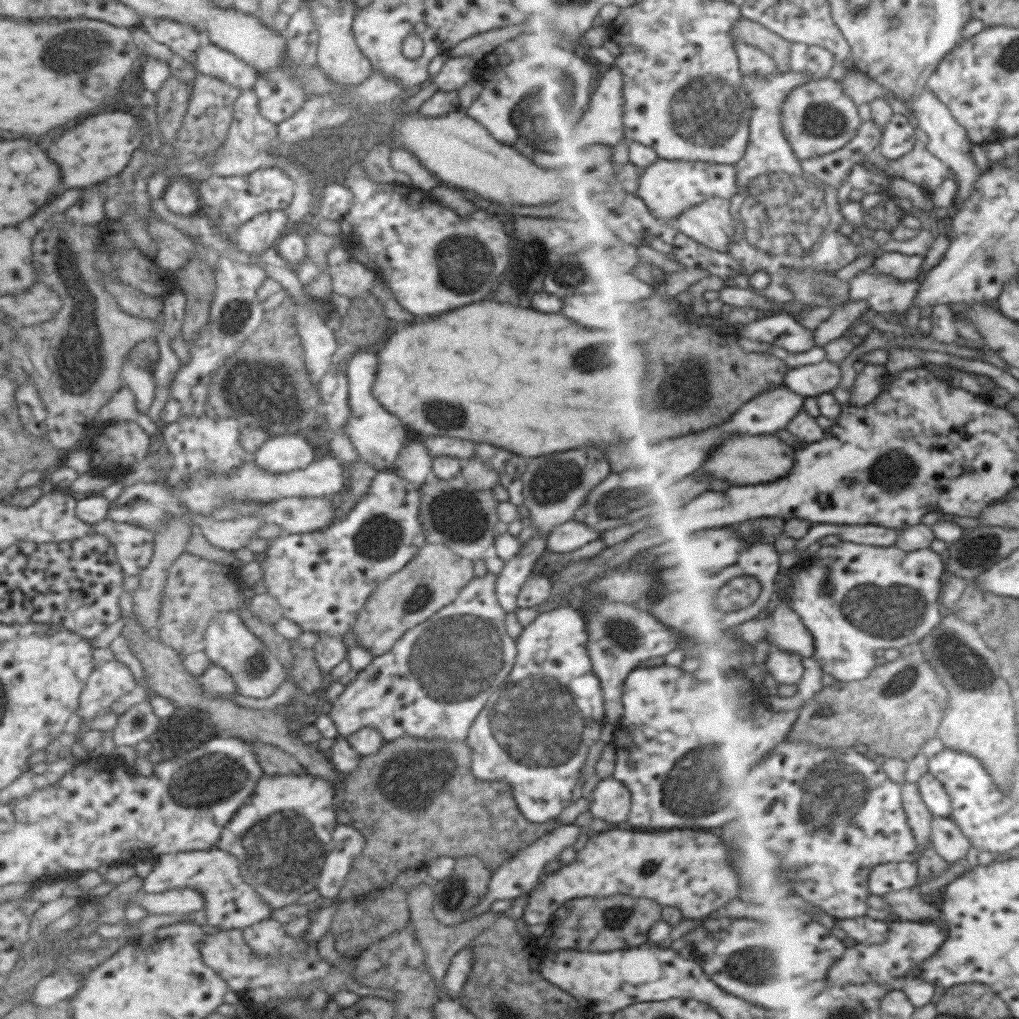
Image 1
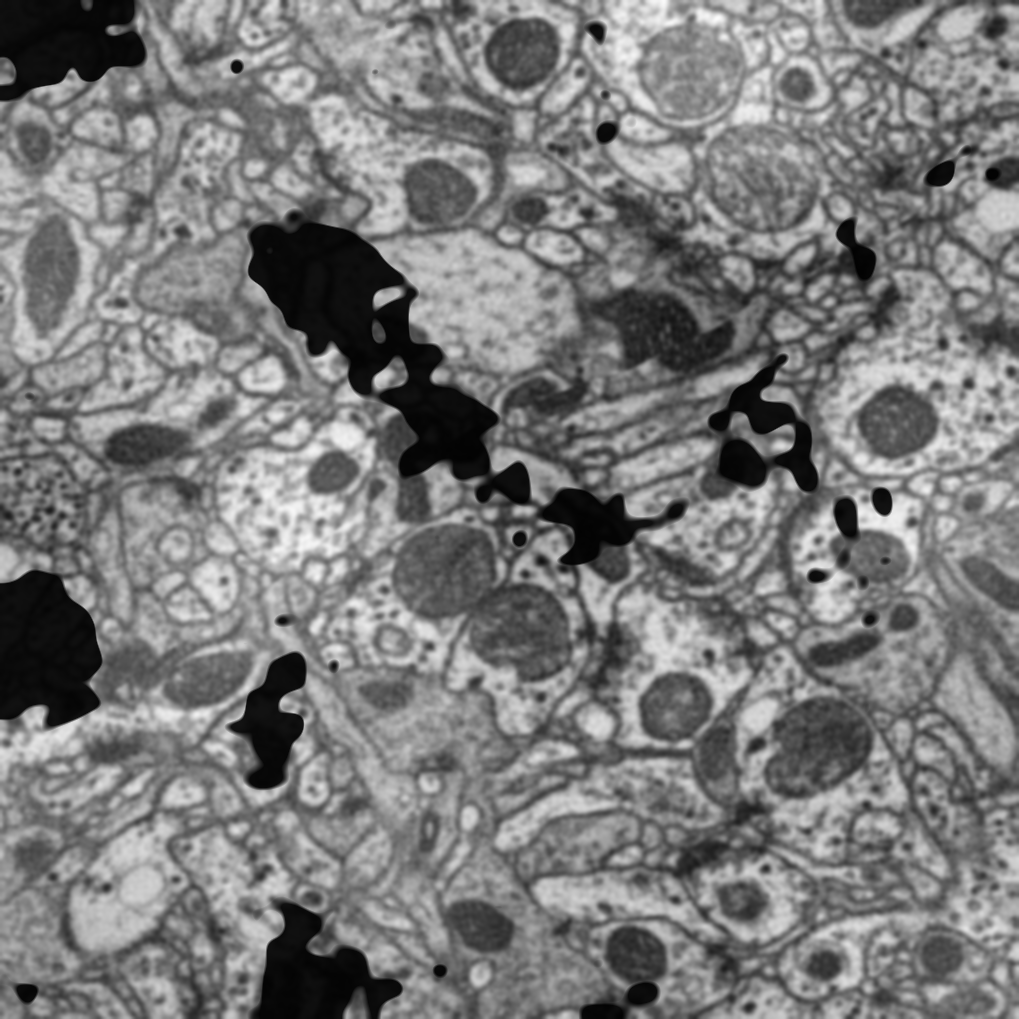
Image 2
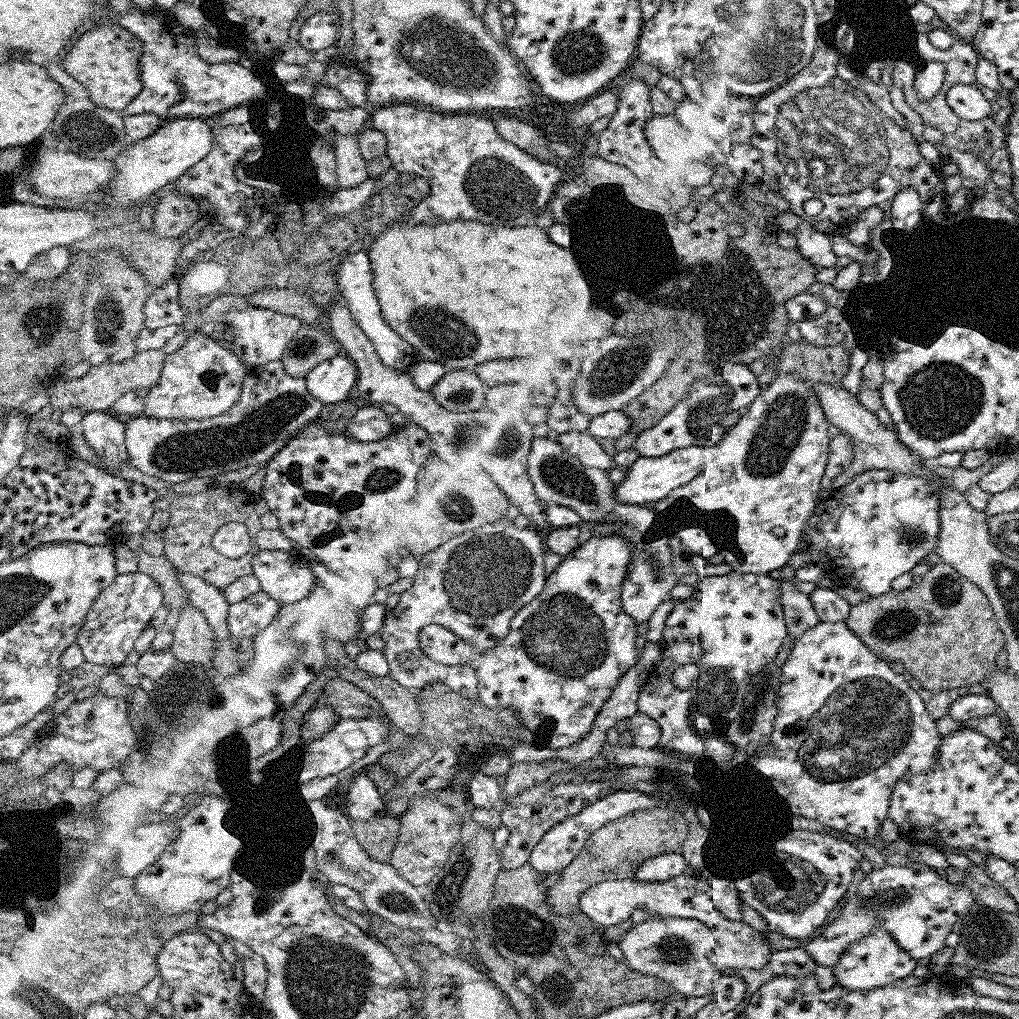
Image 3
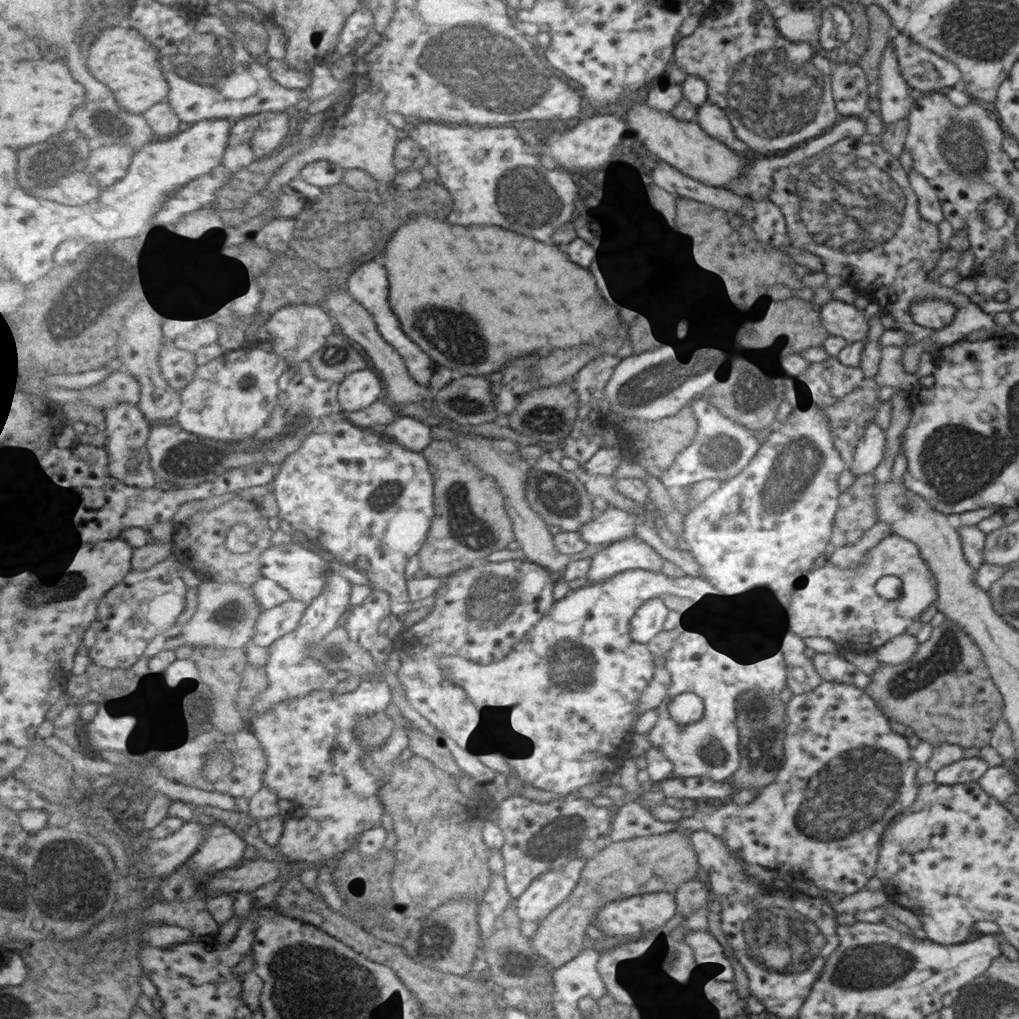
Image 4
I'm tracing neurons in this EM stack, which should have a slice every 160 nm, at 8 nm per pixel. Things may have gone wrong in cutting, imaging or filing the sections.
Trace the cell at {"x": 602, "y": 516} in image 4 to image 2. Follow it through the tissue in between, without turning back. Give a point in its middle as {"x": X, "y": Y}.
{"x": 664, "y": 461}

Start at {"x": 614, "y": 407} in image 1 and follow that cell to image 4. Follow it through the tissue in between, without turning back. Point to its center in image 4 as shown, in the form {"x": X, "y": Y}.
{"x": 474, "y": 298}

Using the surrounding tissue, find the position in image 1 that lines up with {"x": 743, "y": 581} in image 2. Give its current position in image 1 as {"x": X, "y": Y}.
{"x": 754, "y": 636}

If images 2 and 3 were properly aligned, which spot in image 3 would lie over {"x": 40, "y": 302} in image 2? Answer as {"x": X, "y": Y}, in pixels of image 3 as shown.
{"x": 96, "y": 305}

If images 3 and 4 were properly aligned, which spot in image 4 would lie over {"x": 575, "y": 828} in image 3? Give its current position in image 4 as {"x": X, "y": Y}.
{"x": 569, "y": 858}

